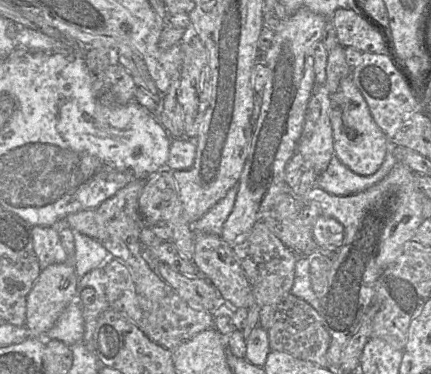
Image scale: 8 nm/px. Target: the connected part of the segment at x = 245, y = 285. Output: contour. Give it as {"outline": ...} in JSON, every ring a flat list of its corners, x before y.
{"outline":[[196,234,194,244,194,263,202,277,210,281,223,301,234,308,249,309,255,302,250,283,237,259,233,248,220,235]]}

